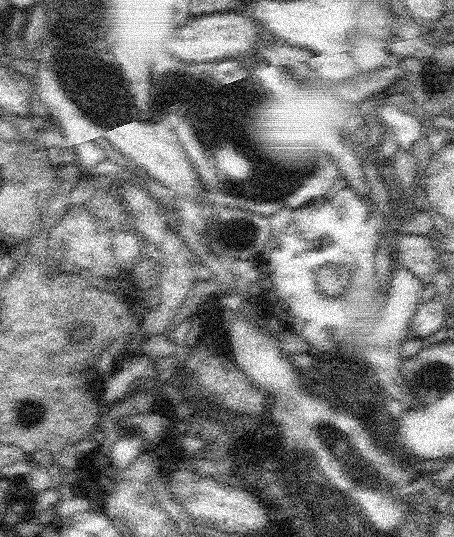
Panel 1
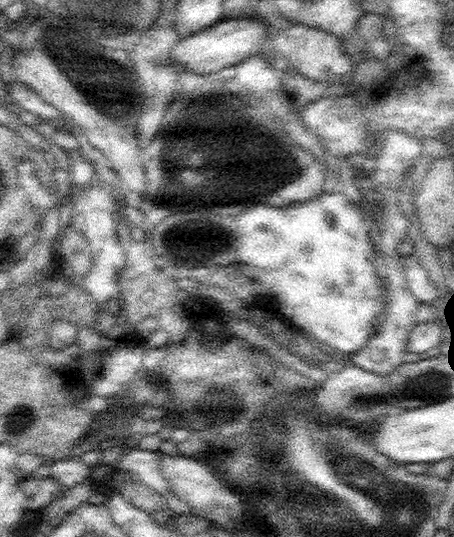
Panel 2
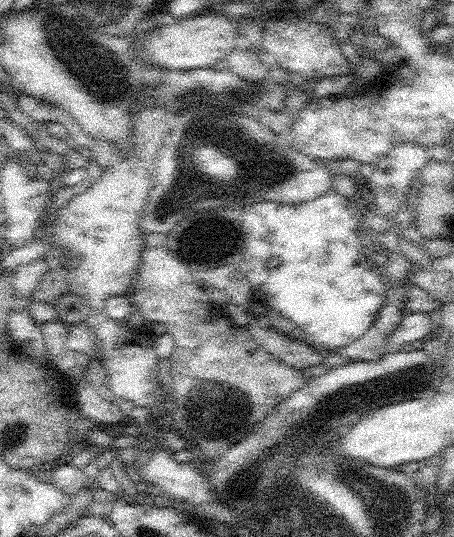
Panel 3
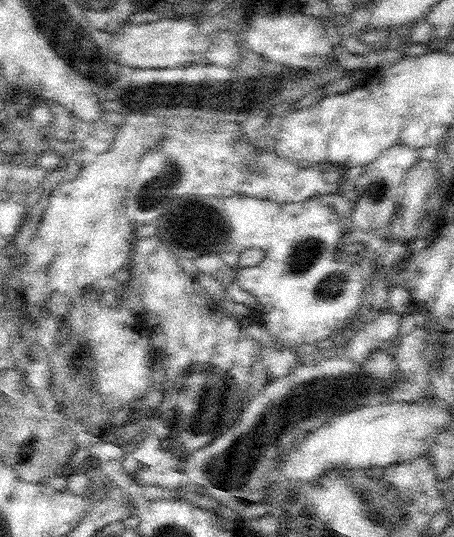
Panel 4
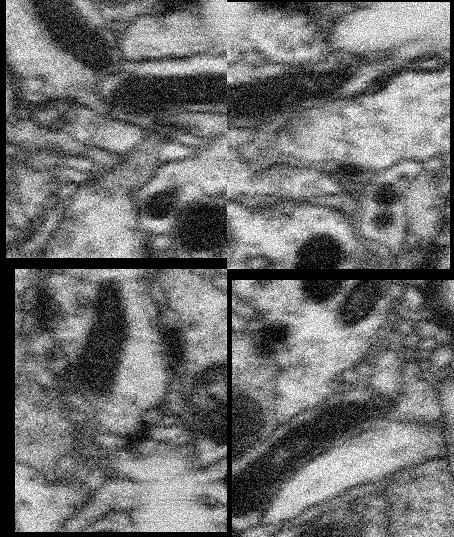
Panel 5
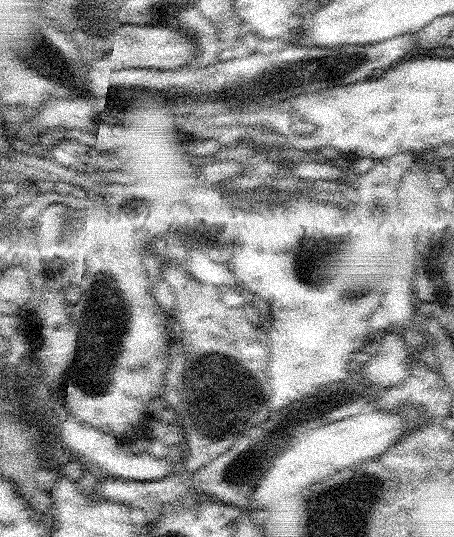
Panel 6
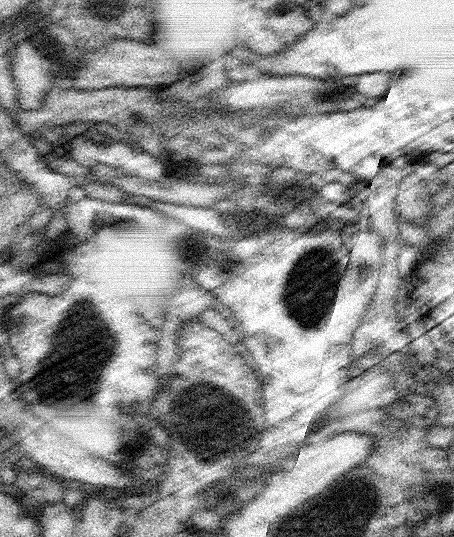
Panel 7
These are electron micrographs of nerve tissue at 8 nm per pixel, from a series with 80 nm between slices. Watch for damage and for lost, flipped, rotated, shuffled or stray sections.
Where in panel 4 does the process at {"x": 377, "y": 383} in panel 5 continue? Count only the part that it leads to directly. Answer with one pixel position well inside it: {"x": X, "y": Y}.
{"x": 386, "y": 327}

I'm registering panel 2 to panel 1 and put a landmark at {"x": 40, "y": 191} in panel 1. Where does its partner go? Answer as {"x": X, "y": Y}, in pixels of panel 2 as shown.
{"x": 44, "y": 194}

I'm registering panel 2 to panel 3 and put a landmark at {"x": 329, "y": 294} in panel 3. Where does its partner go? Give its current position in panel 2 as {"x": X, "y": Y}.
{"x": 339, "y": 301}

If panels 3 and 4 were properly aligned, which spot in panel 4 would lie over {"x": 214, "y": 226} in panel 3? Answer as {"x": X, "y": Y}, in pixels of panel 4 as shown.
{"x": 204, "y": 214}

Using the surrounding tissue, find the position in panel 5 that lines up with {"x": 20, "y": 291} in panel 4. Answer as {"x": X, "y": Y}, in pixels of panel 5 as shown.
{"x": 45, "y": 289}

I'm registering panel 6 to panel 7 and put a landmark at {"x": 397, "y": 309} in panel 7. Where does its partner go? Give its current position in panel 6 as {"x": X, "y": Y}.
{"x": 410, "y": 298}

